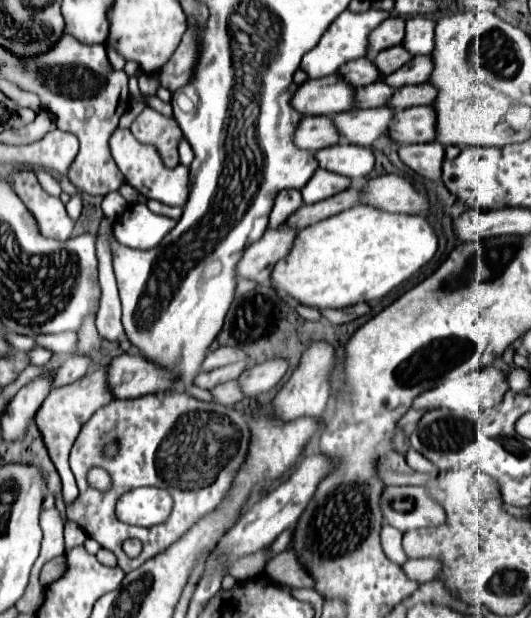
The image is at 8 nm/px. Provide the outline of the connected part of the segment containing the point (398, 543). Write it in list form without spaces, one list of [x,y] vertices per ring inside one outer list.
[[[388,524],[382,526],[382,532],[384,532],[384,552],[386,552],[386,556],[390,556],[392,560],[408,560],[404,550],[402,550],[402,532],[394,530]]]

